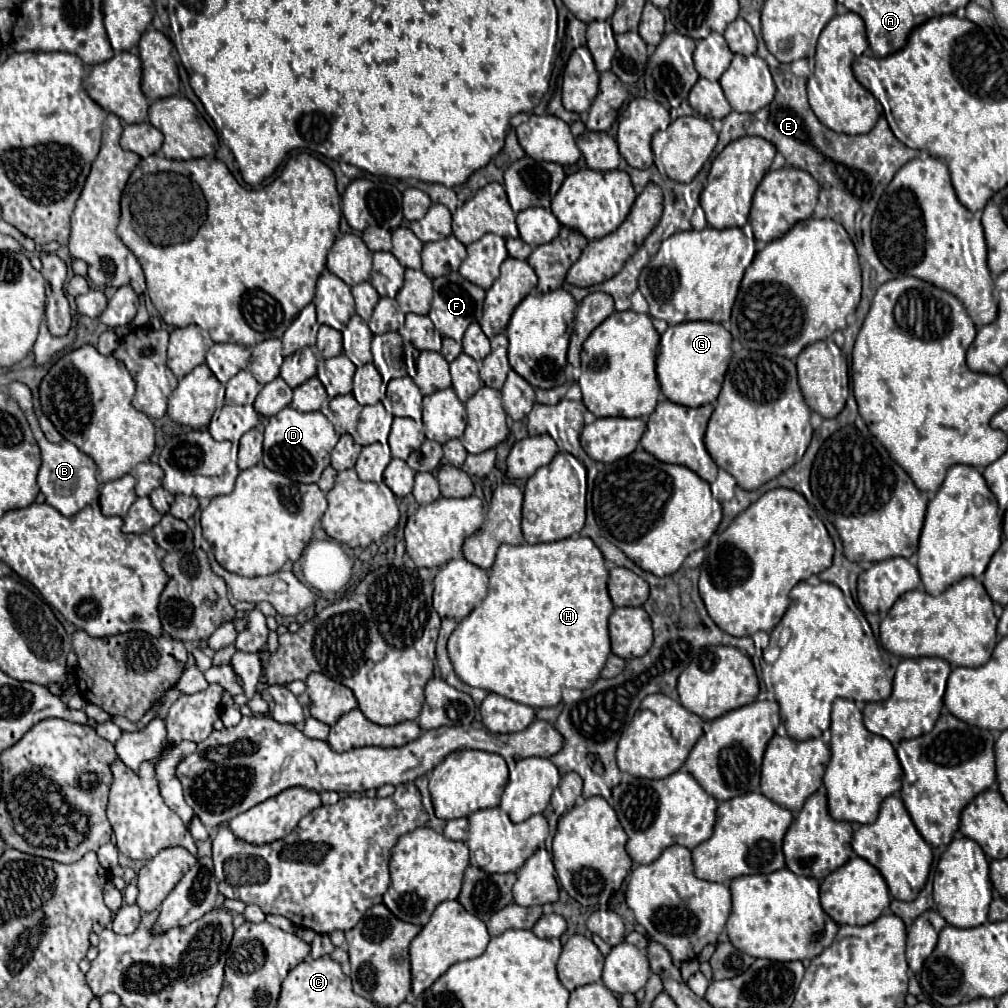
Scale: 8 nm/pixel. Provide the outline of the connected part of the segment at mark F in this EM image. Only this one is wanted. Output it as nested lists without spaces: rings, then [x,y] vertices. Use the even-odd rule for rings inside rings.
[[[449,273],[445,277],[433,279],[433,289],[435,289],[435,297],[431,303],[431,311],[429,317],[435,325],[435,329],[443,335],[443,337],[451,337],[457,343],[463,339],[465,329],[471,323],[481,321],[481,309],[483,309],[483,299],[485,299],[485,291],[477,285],[473,285],[471,281],[463,279],[459,273]]]

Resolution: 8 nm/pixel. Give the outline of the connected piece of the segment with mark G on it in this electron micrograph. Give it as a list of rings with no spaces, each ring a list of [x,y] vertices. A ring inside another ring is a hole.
[[[689,321],[669,327],[661,335],[657,353],[657,379],[663,395],[683,407],[715,403],[731,359],[731,333],[719,323]]]

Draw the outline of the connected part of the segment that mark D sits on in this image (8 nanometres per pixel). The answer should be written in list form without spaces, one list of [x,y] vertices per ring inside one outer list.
[[[285,407],[269,419],[265,425],[263,465],[299,483],[317,483],[323,469],[329,465],[331,449],[337,445],[339,435],[321,411],[301,413],[293,407]]]

